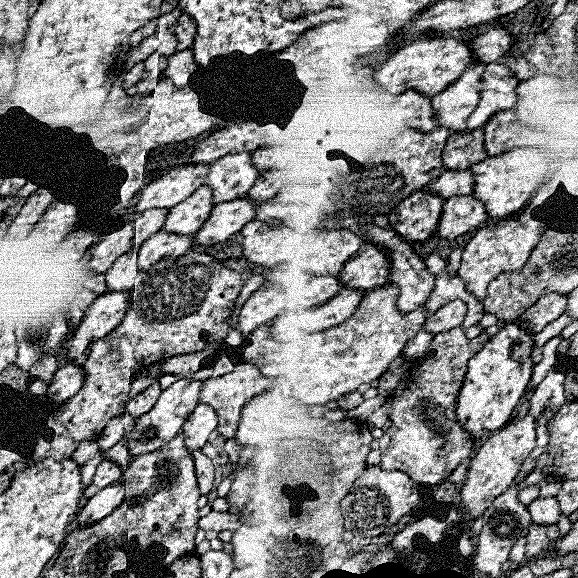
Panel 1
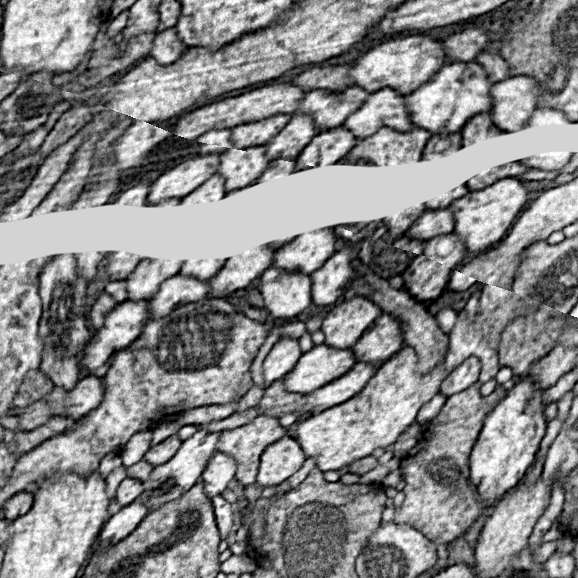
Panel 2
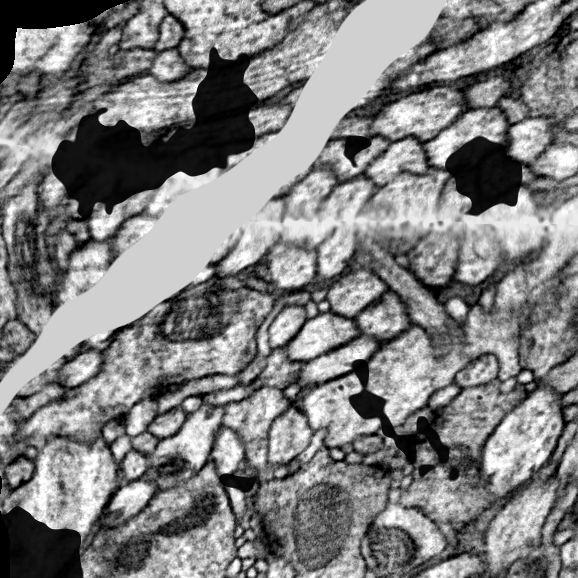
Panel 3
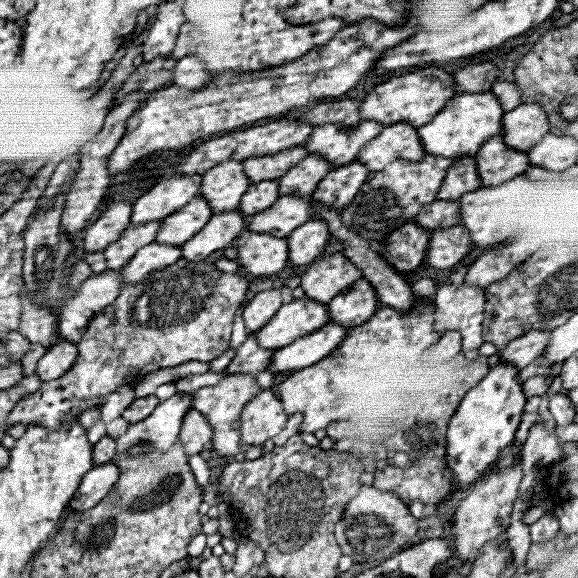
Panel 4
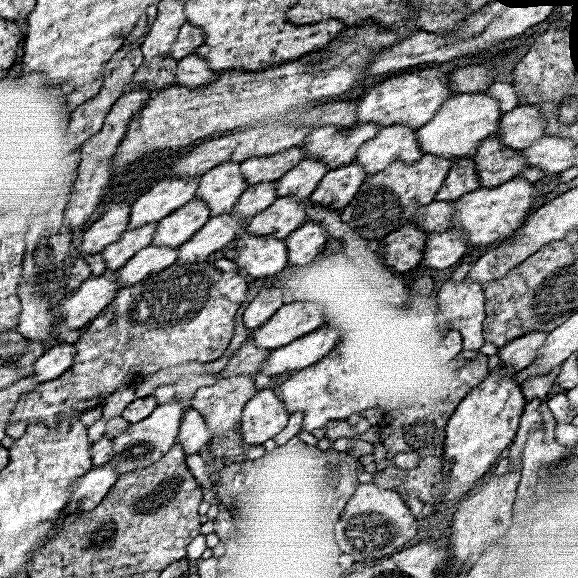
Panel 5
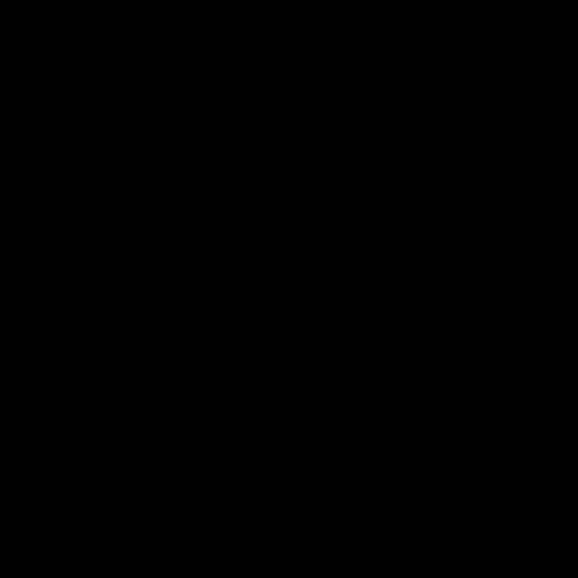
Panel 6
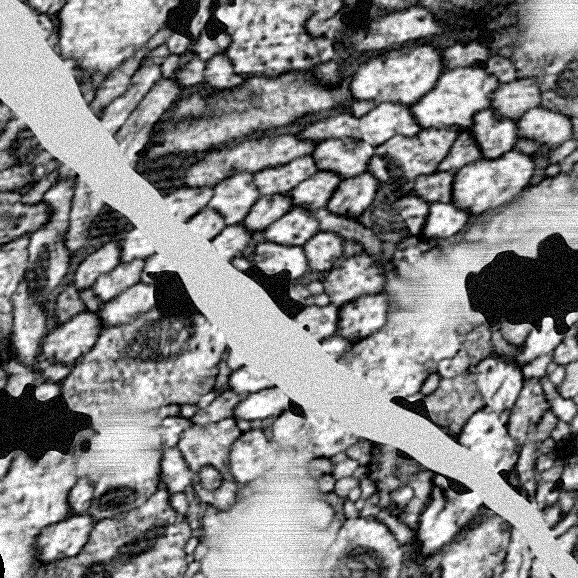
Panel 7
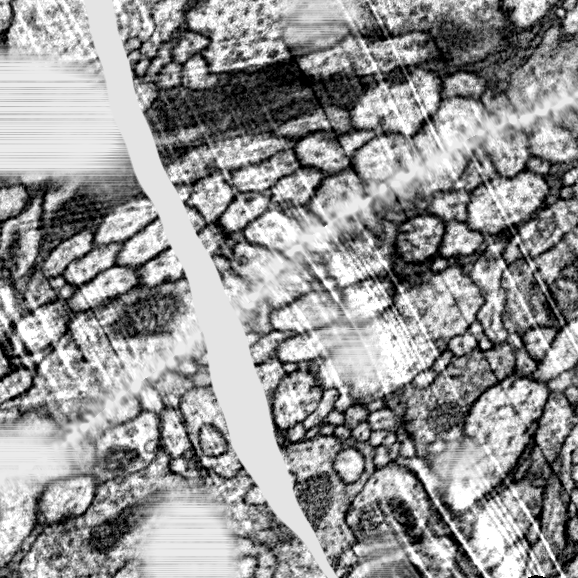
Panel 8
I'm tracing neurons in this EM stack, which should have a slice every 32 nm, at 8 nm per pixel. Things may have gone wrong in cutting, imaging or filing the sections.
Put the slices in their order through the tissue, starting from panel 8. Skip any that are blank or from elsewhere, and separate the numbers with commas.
8, 7, 5, 4, 3, 2, 1

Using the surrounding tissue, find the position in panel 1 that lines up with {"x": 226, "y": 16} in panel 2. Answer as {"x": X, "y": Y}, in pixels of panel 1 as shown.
{"x": 243, "y": 39}

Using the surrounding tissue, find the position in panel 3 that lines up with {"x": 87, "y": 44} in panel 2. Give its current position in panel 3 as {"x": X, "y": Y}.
{"x": 78, "y": 52}

